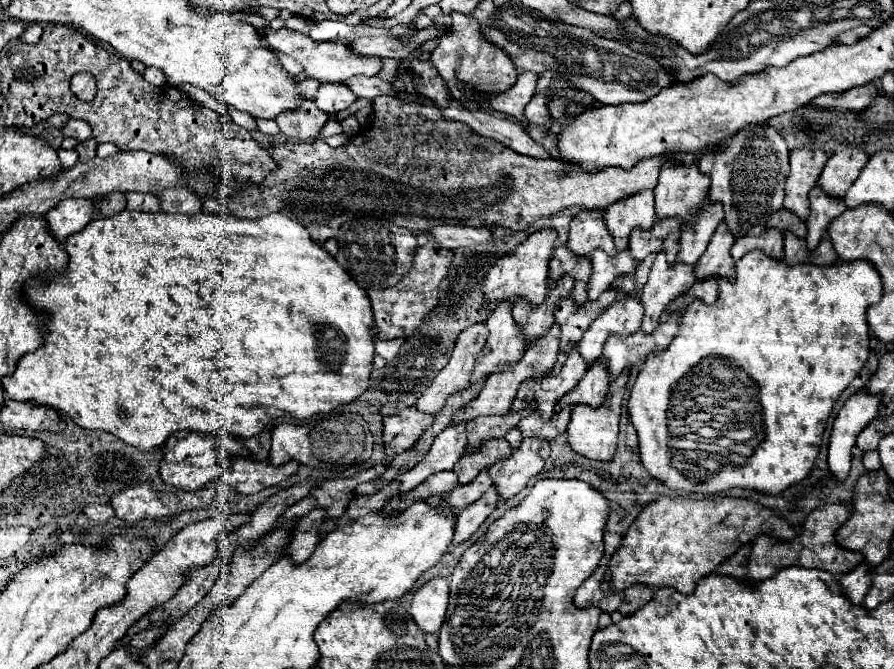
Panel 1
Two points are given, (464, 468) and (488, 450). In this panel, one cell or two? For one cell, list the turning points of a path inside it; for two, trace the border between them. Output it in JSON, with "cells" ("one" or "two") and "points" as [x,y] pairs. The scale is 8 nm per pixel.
{"cells":"one","points":[[477,460]]}

